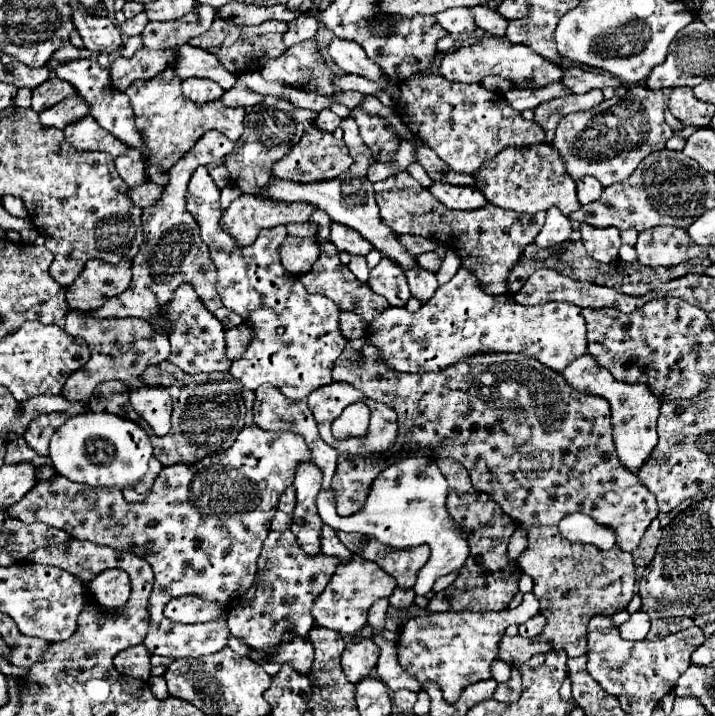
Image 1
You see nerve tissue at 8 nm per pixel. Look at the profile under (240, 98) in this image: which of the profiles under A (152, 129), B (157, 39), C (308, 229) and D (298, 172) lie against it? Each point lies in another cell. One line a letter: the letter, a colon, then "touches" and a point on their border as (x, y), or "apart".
A: touches (232, 106)
B: apart
C: apart
D: apart

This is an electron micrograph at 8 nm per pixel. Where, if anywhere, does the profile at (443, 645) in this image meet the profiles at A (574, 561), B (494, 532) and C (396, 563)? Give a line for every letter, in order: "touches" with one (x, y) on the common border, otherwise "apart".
A: touches (538, 601)
B: touches (466, 610)
C: apart

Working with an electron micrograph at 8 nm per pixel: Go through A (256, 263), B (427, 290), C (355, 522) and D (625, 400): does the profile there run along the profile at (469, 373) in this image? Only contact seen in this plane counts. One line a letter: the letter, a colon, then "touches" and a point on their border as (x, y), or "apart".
A: touches (336, 359)
B: apart
C: touches (415, 455)
D: touches (583, 393)

